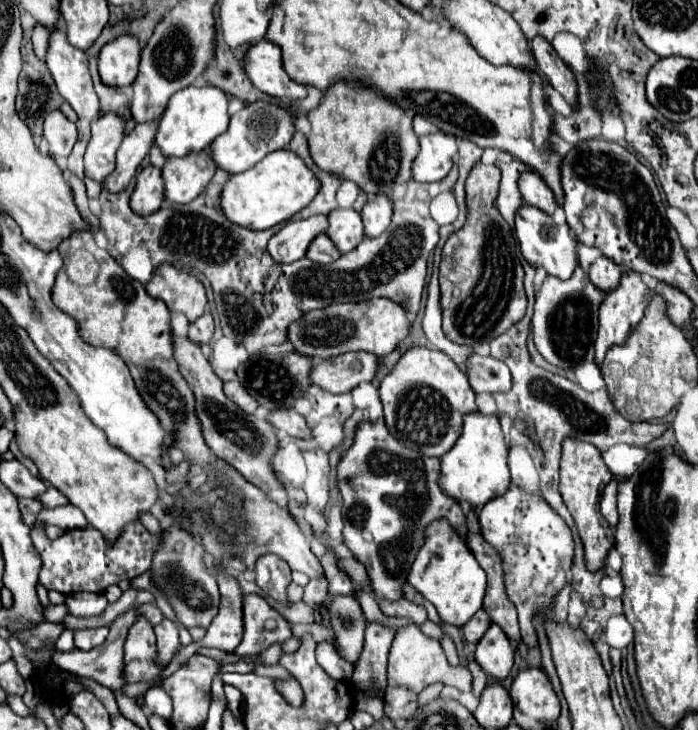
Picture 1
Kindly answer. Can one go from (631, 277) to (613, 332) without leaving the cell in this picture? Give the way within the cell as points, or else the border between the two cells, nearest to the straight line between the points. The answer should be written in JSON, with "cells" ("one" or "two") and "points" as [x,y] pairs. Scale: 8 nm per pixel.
{"cells":"one","points":[[614,316],[610,331]]}

